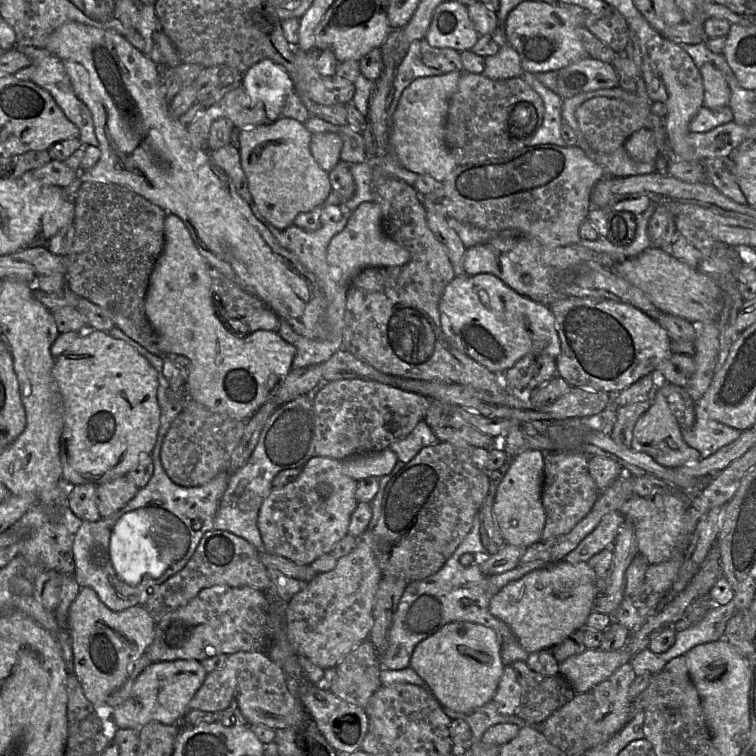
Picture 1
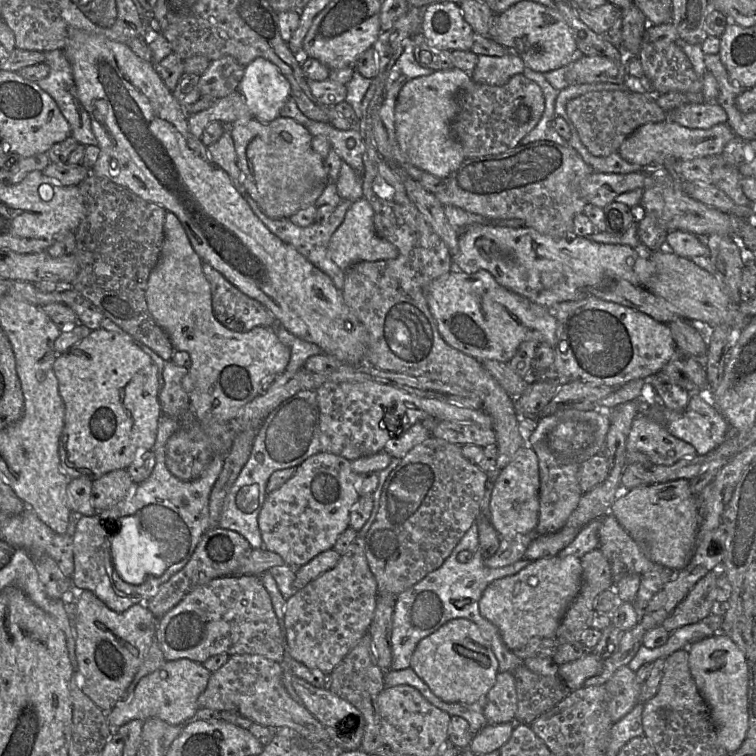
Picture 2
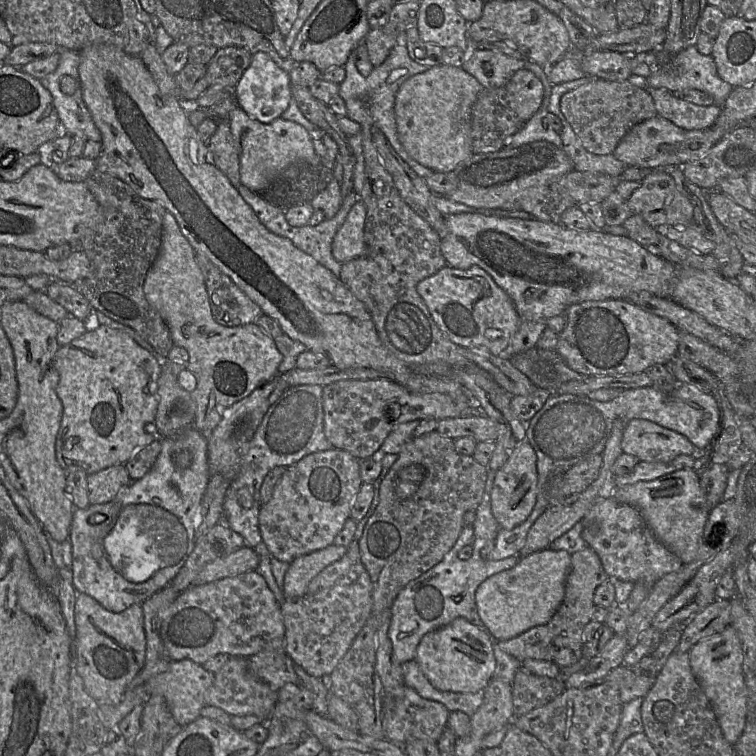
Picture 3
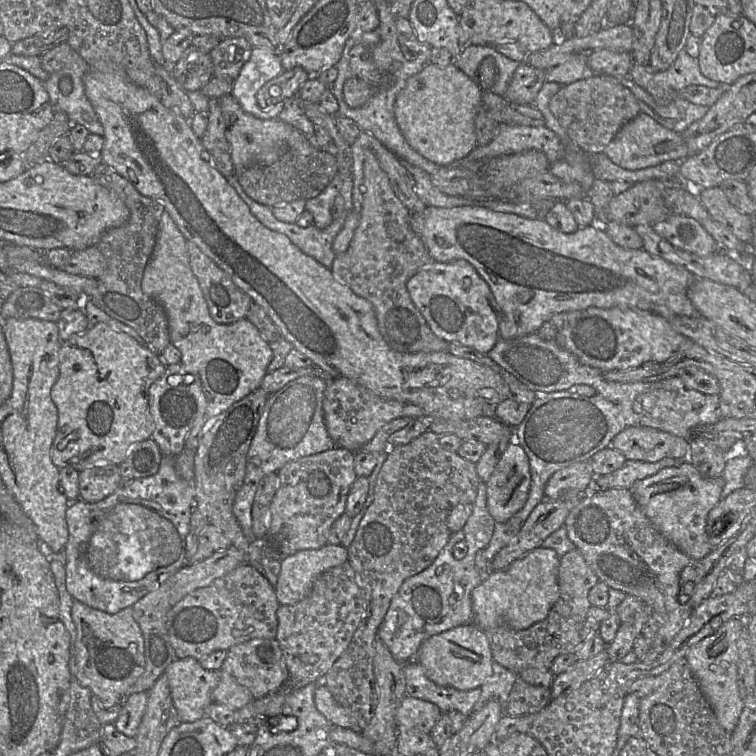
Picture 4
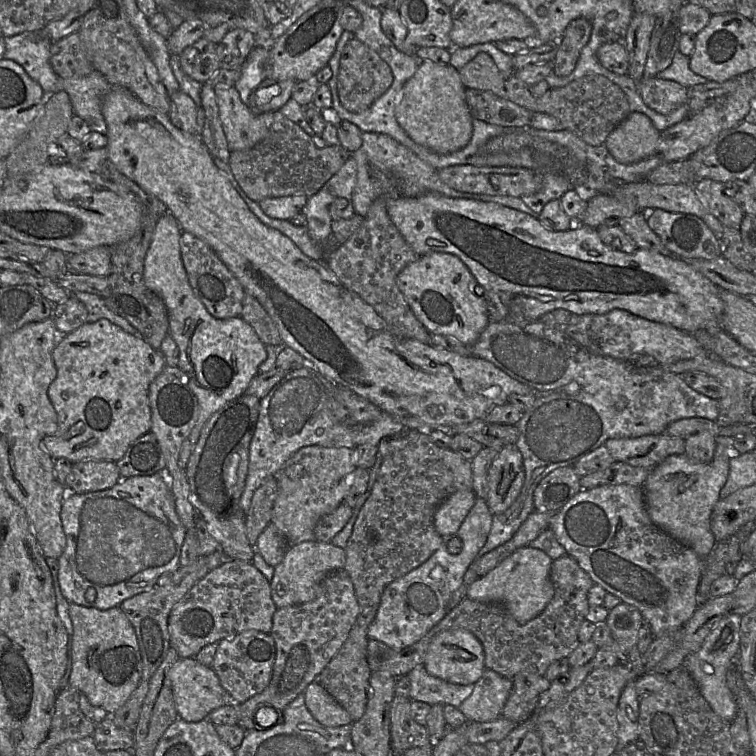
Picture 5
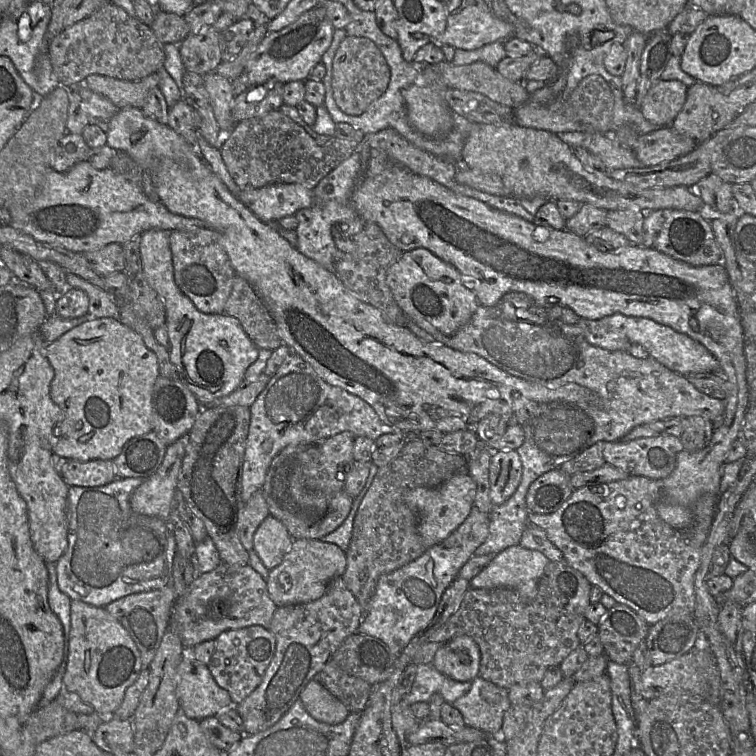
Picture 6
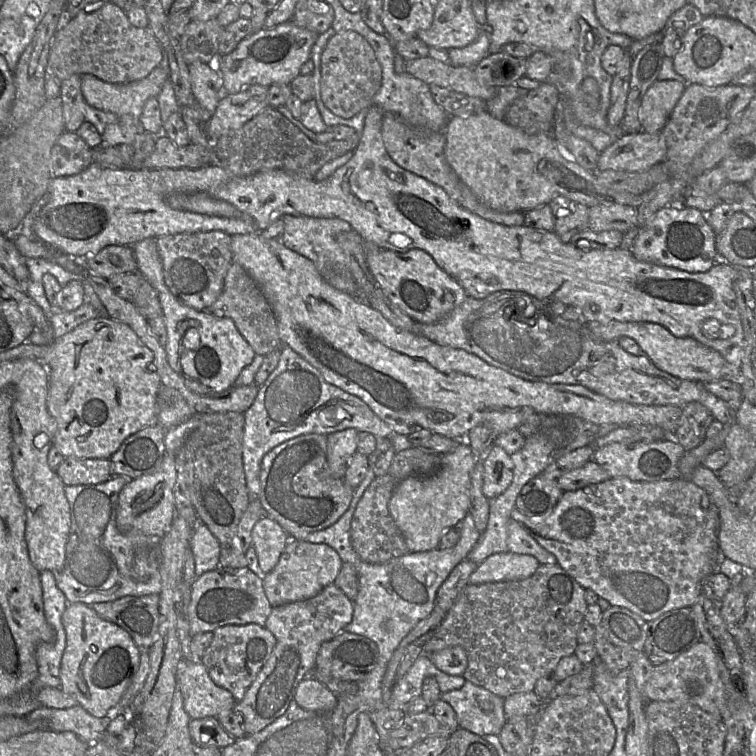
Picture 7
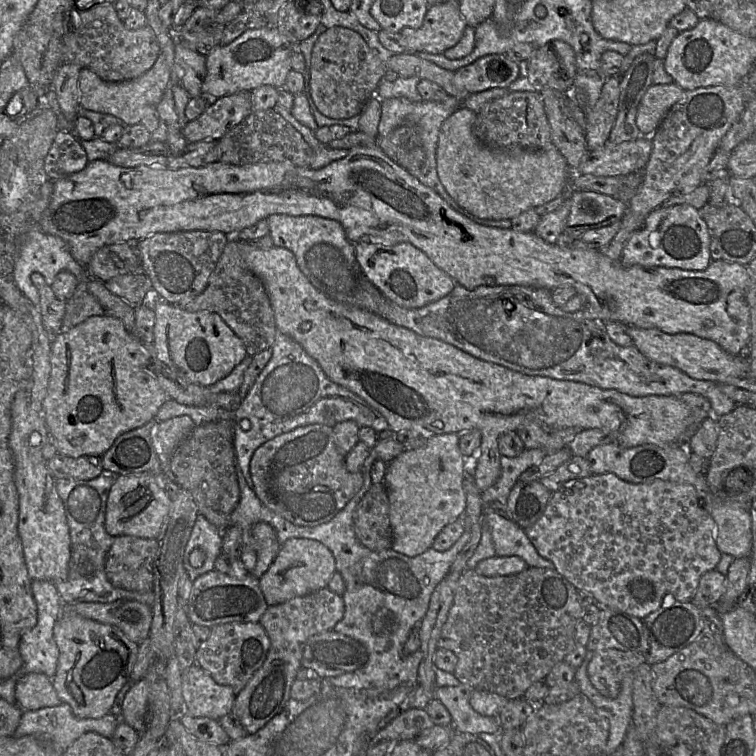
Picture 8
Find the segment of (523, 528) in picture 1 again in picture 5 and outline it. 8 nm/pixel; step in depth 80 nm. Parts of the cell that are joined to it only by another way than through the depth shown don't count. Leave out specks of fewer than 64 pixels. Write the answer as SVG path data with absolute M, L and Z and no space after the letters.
M516 444L501 449L488 473L487 506L492 514L506 511L518 497L525 479L522 454Z

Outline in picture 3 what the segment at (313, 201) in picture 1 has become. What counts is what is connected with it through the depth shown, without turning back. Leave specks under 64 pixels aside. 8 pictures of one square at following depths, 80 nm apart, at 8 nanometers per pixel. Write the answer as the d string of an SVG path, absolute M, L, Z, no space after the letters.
M239 106L230 111L227 121L239 156L241 184L254 193L261 194L281 171L292 164L322 164L309 132L296 122L279 117L263 124L248 116Z

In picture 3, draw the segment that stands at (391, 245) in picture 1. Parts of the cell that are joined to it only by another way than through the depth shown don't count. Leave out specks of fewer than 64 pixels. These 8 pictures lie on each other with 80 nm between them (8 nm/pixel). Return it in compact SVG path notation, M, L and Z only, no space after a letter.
M356 201L332 241L332 255L340 264L367 253L364 239L365 218L364 203Z

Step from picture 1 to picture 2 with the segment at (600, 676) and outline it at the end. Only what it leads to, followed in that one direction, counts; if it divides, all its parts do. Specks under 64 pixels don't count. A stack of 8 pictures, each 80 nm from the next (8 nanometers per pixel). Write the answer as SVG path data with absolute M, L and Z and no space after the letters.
M591 651L579 659L558 666L558 675L571 690L584 687L587 679L599 675L603 669L603 659Z

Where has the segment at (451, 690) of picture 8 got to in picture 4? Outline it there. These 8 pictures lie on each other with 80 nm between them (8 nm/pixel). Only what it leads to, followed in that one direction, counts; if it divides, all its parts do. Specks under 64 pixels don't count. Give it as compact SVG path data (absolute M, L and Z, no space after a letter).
M493 662L492 675L480 687L481 695L474 706L474 711L481 709L490 700L497 700L505 705L519 673L512 672Z

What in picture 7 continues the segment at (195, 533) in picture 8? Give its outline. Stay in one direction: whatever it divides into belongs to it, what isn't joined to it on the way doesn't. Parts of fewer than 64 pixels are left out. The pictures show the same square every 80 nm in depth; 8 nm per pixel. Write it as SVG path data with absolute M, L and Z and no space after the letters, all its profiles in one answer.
M205 524L196 525L189 547L194 556L196 577L219 566L220 544Z

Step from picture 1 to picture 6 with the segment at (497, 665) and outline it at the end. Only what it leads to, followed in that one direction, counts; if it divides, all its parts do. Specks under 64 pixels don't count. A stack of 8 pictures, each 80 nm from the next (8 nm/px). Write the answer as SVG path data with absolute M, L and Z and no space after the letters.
M461 635L442 645L431 664L452 680L471 683L478 677L480 660L477 643L471 637Z

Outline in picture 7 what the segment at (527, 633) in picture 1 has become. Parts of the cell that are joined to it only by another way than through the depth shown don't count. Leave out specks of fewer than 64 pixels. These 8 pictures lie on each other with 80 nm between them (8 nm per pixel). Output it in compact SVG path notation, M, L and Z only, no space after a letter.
M501 552L478 564L469 578L469 583L478 585L520 580L530 577L539 566L539 561L531 555Z

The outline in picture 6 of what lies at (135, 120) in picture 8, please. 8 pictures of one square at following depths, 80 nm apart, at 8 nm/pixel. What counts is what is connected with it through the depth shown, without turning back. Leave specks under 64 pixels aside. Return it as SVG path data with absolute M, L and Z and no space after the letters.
M152 73L140 81L125 81L104 75L89 75L83 84L91 91L109 99L119 109L142 109L149 91L159 85L158 73Z

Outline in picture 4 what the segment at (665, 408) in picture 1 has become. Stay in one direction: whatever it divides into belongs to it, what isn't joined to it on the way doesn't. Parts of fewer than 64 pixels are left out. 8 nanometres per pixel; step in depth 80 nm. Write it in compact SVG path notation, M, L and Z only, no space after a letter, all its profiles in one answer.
M627 427L611 441L610 447L621 452L626 460L656 463L670 458L686 460L689 454L689 441L650 427Z

